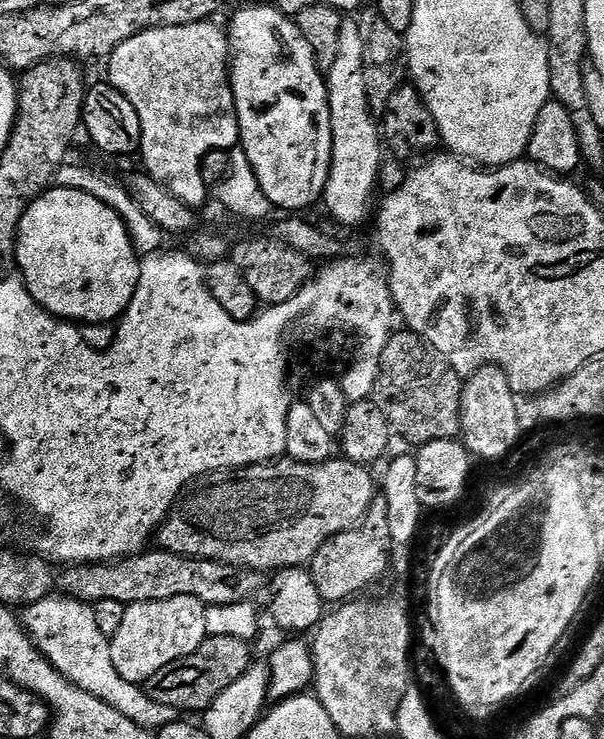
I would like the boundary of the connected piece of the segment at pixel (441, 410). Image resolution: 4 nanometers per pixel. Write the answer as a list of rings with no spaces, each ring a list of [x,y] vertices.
[[[393,331],[380,355],[380,369],[372,396],[397,433],[419,446],[426,442],[454,440],[461,435],[460,411],[464,380],[454,366],[417,334]]]

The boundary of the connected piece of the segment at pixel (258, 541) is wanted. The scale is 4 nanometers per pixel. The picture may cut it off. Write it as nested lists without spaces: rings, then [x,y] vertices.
[[[281,458],[267,464],[207,472],[204,476],[197,476],[176,497],[175,506],[158,529],[159,547],[179,556],[195,556],[198,560],[217,560],[223,564],[236,564],[239,568],[253,568],[261,574],[307,565],[320,547],[334,538],[334,534],[352,528],[368,513],[372,499],[378,495],[377,481],[375,484],[368,472],[371,471],[365,465],[343,458],[333,458],[324,464]]]

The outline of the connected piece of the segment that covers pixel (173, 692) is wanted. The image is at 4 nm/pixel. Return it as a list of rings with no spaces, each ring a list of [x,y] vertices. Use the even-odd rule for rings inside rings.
[[[208,636],[200,643],[198,650],[177,661],[170,662],[162,670],[158,670],[146,683],[146,691],[151,700],[162,706],[175,708],[177,713],[203,713],[226,686],[234,686],[242,674],[254,662],[249,641],[242,638],[228,638],[222,636]]]

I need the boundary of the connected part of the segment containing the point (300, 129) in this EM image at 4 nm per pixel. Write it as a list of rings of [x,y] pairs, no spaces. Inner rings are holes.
[[[268,2],[238,9],[236,17],[232,20],[232,28],[230,27],[230,75],[236,113],[238,114],[238,126],[240,127],[239,147],[246,154],[246,158],[254,170],[256,185],[262,190],[264,199],[273,209],[281,208],[281,213],[284,214],[300,214],[305,211],[303,208],[308,208],[311,204],[319,205],[326,190],[326,182],[330,178],[330,166],[332,165],[332,127],[330,126],[328,85],[325,73],[320,71],[314,50],[310,50],[310,42],[306,42],[306,38],[295,19],[287,16],[285,12],[278,11],[277,8],[273,8]]]

